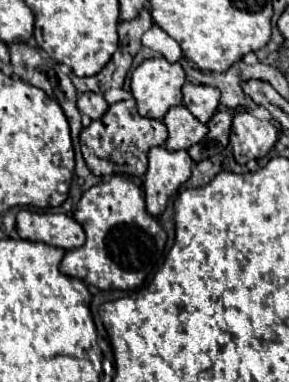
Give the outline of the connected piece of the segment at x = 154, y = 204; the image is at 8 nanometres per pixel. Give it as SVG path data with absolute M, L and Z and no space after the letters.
M165 147L149 149L149 169L145 173L145 203L153 217L159 217L171 195L191 177L193 159L187 151L169 151Z

